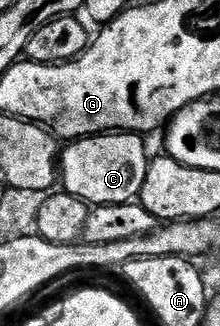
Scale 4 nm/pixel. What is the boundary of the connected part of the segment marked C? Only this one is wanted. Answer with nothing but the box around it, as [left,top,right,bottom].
[59,132,151,207]

